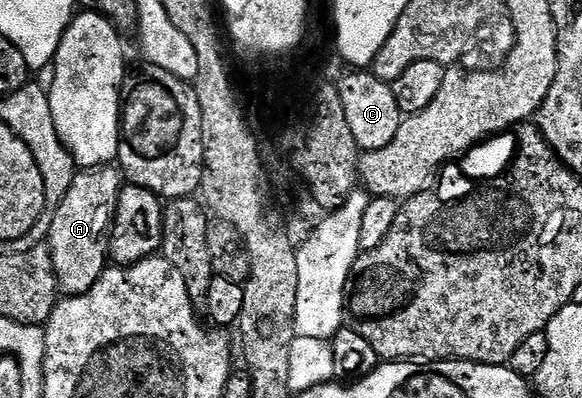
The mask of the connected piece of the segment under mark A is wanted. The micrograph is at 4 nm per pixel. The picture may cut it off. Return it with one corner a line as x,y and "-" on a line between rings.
119,166
77,170
70,193
62,197
62,205
58,205
58,213
54,213
54,225
46,244
52,254
56,286
61,296
86,293
109,266
110,228
114,223
120,191
125,186
126,179

